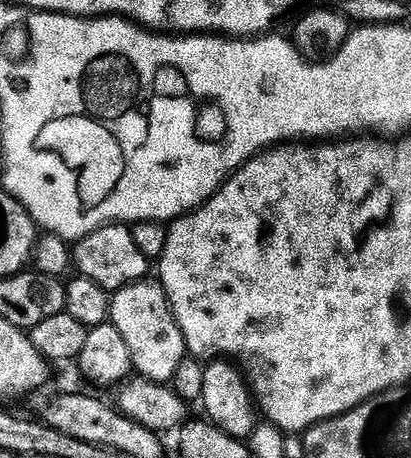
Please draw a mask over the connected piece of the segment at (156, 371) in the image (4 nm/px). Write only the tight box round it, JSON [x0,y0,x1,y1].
[110,280,188,383]

